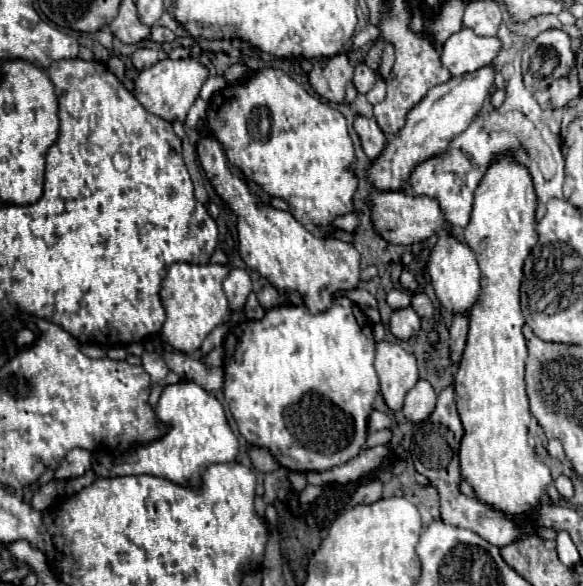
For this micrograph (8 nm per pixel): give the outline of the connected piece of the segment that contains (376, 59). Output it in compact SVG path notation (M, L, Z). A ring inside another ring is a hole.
M376 38L374 44L370 46L368 54L366 54L366 60L364 60L366 66L370 66L370 70L374 70L376 74L378 74L378 68L382 64L382 50L384 50L384 46L386 46L386 42L382 38Z

